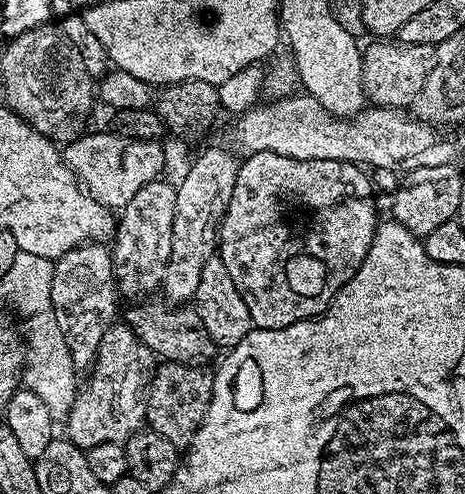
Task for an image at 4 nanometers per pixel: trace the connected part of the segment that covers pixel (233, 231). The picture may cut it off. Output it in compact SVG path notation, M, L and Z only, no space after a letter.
M257 153L246 156L239 163L237 181L233 187L233 197L229 197L229 209L225 209L223 222L219 225L219 241L217 244L217 257L225 261L225 269L229 269L229 277L237 285L237 289L245 295L245 305L249 307L249 317L252 324L258 329L285 329L302 319L313 319L322 315L333 301L333 297L343 288L361 269L361 261L369 253L369 245L373 245L373 237L377 226L375 219L375 199L371 196L371 179L366 175L358 163L345 161L301 161L293 157L281 157L277 153Z

